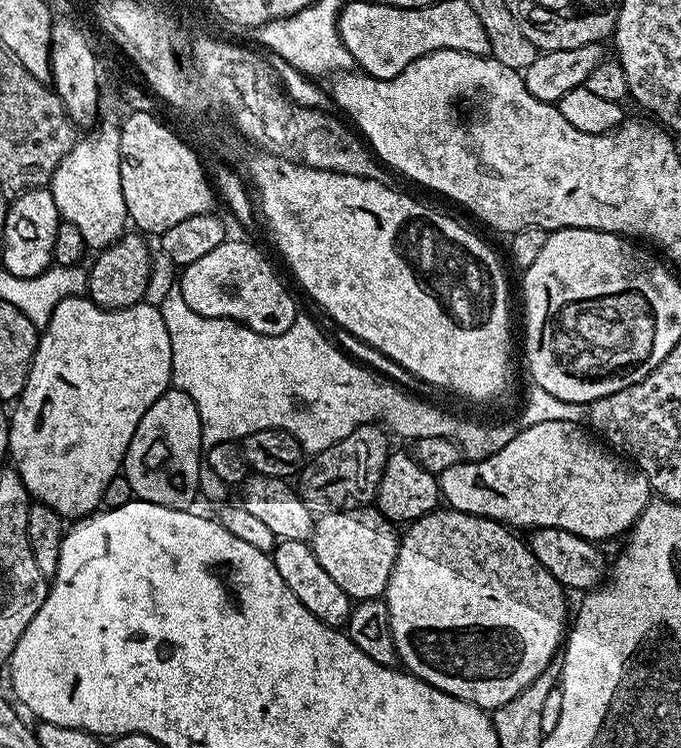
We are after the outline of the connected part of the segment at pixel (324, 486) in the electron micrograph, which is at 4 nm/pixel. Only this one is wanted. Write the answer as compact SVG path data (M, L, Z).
M361 424L349 436L334 442L334 446L315 453L298 473L299 494L312 513L338 512L343 507L371 505L376 498L384 463L390 455L387 438L381 425Z

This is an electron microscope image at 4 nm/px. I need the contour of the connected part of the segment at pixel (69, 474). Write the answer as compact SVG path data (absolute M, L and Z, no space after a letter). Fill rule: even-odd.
M87 295L71 296L58 306L54 306L54 314L50 314L50 322L40 332L40 341L34 354L34 362L30 366L30 374L26 378L26 386L22 390L20 399L15 401L14 407L10 412L10 423L8 426L8 456L10 457L11 467L16 469L16 473L22 478L26 486L29 497L33 501L50 506L62 518L79 518L88 516L91 512L97 511L101 507L104 499L106 485L110 478L114 478L121 471L124 455L130 440L138 429L138 422L146 414L146 410L157 402L160 395L170 388L172 384L172 351L170 350L170 334L166 330L166 322L162 322L162 314L159 307L147 302L141 302L123 308L122 310L101 311L100 324L96 324L98 309L95 302L88 299Z

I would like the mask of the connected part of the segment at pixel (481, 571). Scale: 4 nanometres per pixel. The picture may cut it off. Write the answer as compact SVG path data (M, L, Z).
M450 507L426 514L422 518L413 520L403 529L394 570L390 574L388 589L383 595L390 614L390 630L394 634L394 646L400 655L399 663L411 675L426 681L430 686L459 700L477 704L485 710L491 710L510 702L514 694L530 686L530 682L534 682L534 678L538 678L538 674L542 674L542 670L546 670L546 666L557 659L566 640L566 629L570 624L570 608L568 612L568 604L564 601L564 595L566 595L564 585L558 583L554 574L550 574L550 570L546 570L546 566L538 562L538 558L534 558L527 543L521 537L519 540L515 535L519 536L511 527L501 524L499 520L466 514Z

